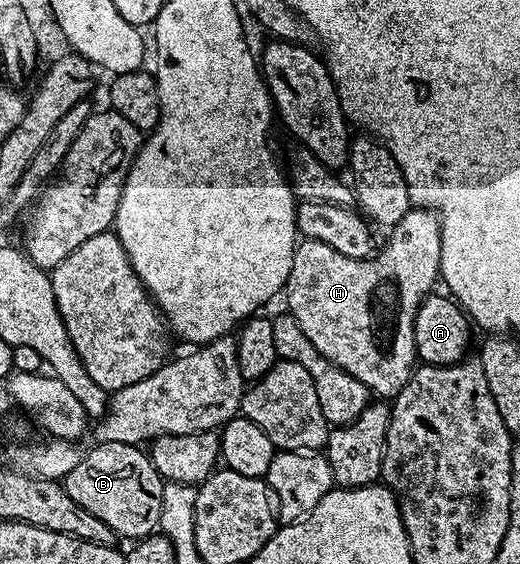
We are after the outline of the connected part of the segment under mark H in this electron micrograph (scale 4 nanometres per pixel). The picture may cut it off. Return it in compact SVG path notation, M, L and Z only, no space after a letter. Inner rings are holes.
M413 206L387 233L388 241L366 260L346 257L332 246L320 241L301 239L296 246L294 266L290 266L290 278L286 285L287 311L302 326L302 334L318 346L318 351L334 362L346 374L358 378L368 387L369 393L380 398L395 398L406 386L418 364L416 338L414 336L416 315L421 304L433 295L432 288L441 279L442 230L440 217L428 208Z

